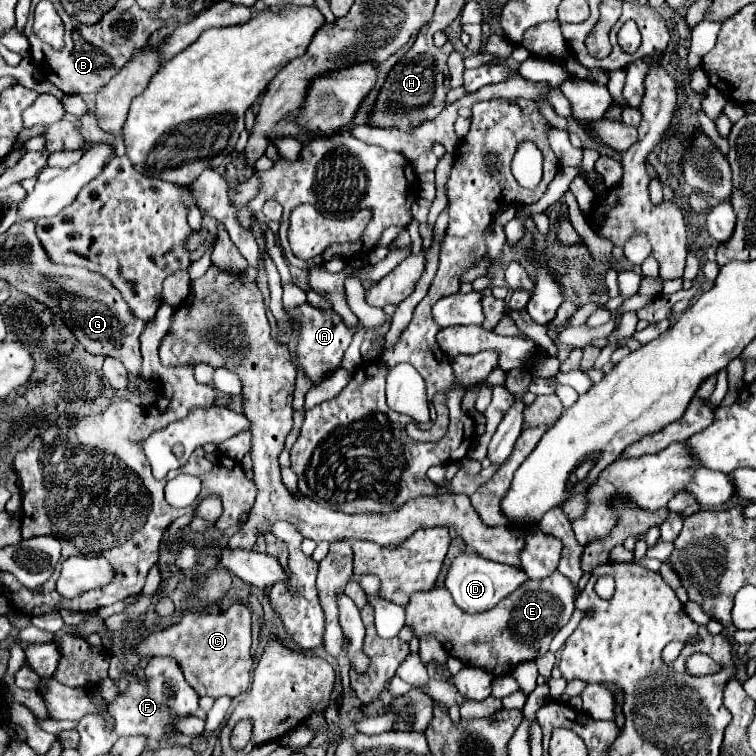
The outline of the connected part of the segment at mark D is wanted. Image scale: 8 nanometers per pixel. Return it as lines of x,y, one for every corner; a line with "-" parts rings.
458,554
452,564
450,570
446,574
446,588
450,590
454,602
470,614
486,612
490,608
494,608
502,598
506,598
508,594
512,594
522,582
526,582
524,570
512,568
508,564
496,564
492,560
486,560
478,554

